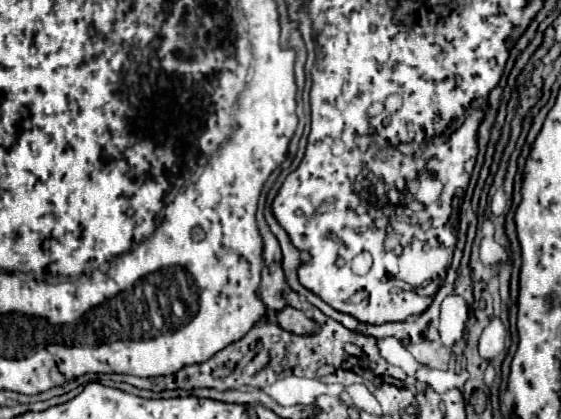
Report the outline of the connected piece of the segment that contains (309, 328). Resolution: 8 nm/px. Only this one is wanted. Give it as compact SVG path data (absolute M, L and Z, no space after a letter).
M283 308L277 314L277 322L281 328L293 334L315 334L317 332L317 324L311 318L307 318L301 310L295 310L295 308Z

